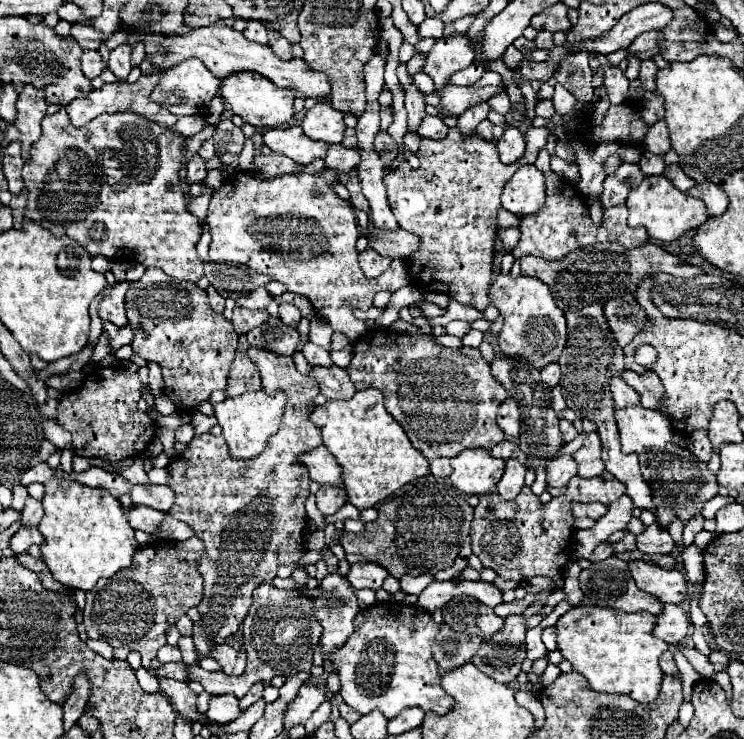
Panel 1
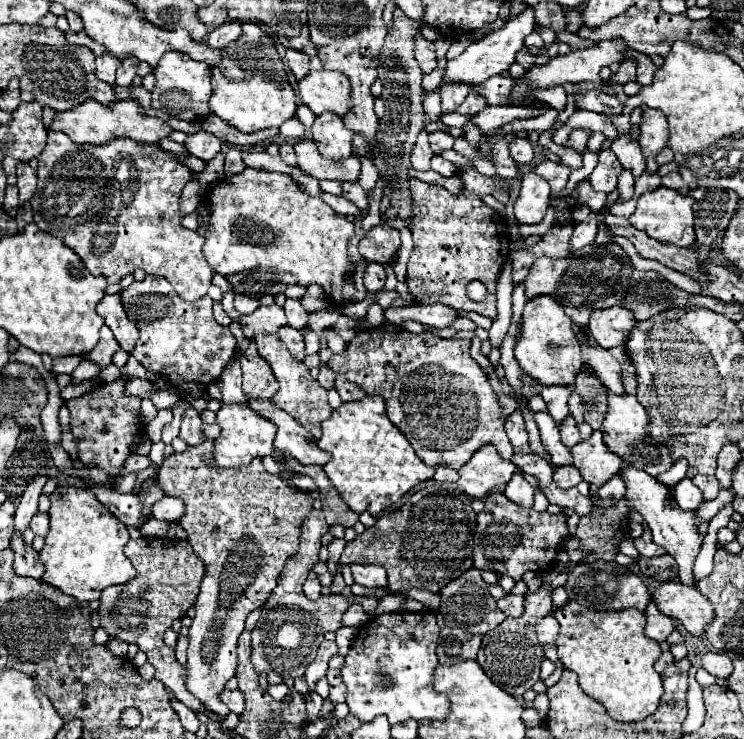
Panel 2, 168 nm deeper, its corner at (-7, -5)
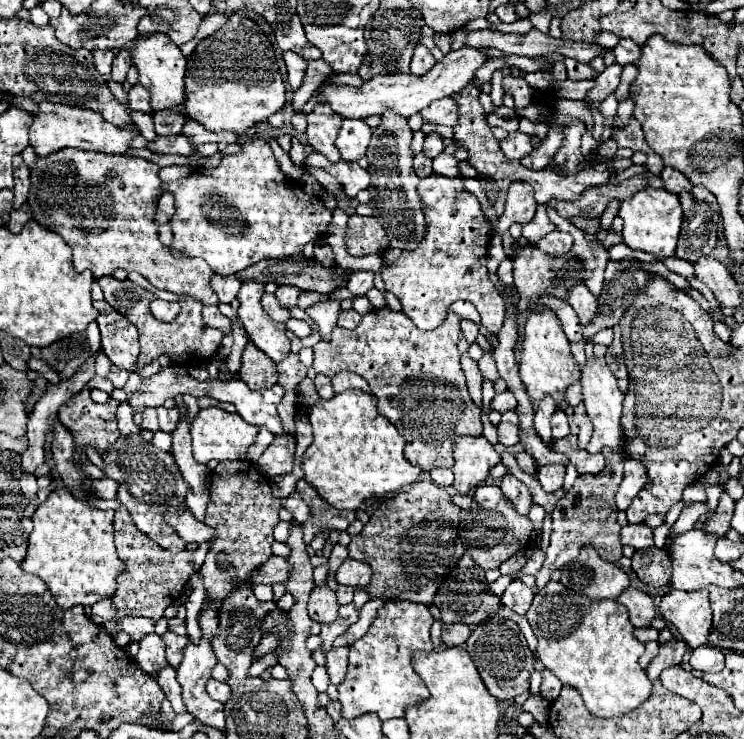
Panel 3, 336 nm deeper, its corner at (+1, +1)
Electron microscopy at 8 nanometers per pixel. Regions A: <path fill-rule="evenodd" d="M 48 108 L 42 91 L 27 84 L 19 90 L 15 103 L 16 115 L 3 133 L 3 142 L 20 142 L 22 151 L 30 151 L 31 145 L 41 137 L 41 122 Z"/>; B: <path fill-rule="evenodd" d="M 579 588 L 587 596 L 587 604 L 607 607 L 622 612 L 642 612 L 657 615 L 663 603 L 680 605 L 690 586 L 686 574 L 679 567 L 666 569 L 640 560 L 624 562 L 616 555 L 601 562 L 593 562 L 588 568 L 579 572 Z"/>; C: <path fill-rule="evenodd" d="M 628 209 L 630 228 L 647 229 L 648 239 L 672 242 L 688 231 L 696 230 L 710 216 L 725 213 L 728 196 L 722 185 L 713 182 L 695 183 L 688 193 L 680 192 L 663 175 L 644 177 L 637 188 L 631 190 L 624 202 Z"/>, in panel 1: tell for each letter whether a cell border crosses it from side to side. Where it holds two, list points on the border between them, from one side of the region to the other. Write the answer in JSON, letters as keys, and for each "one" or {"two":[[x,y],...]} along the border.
{"A":"one","B":{"two":[[628,562],[628,570],[634,583],[639,588],[664,602]]},"C":{"two":[[688,194],[698,198],[703,203],[705,213],[708,216]]}}

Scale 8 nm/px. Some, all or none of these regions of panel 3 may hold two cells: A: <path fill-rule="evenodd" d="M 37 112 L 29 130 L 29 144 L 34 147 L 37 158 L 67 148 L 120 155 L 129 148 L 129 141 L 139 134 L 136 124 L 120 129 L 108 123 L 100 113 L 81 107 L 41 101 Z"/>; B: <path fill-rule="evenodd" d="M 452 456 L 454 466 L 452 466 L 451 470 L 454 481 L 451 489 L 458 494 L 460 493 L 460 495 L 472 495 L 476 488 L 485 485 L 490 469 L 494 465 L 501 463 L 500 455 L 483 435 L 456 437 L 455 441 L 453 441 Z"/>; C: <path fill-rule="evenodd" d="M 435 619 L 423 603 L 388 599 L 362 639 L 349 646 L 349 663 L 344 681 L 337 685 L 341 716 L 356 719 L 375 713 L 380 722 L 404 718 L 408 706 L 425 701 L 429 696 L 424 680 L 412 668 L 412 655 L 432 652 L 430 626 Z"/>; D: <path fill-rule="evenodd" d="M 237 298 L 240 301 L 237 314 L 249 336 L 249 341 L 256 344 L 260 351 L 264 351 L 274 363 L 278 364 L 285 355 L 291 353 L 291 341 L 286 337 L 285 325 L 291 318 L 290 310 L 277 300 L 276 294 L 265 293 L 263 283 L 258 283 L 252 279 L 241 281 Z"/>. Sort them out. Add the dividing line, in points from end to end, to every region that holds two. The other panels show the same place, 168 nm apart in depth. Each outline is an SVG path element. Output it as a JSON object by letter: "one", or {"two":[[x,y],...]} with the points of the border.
{"A":"one","B":"one","C":"one","D":{"two":[[264,292],[260,298],[261,306],[274,320],[284,324]]}}

